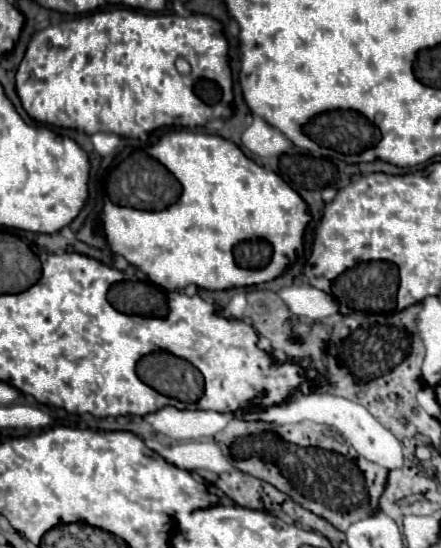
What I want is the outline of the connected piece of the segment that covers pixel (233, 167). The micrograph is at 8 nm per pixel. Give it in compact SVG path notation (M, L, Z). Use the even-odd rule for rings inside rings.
M175 130L161 136L153 146L149 146L147 152L181 182L181 198L161 212L141 212L107 202L103 208L103 232L111 250L135 264L143 274L149 276L151 282L169 292L187 288L191 284L205 290L257 286L279 278L287 266L303 256L303 236L307 224L311 222L307 202L279 174L257 166L231 140L205 132ZM245 240L265 240L273 246L273 258L265 268L239 268L235 264L233 248Z

